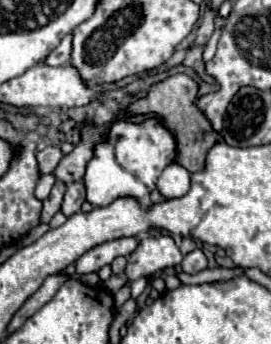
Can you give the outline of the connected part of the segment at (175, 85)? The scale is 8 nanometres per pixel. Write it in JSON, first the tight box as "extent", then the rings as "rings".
{"extent":[125,74,223,172],"rings":[[[173,74],[161,82],[151,84],[147,96],[133,100],[127,110],[125,110],[125,118],[131,116],[145,116],[145,114],[155,114],[161,124],[173,134],[175,144],[177,144],[177,162],[187,168],[189,172],[199,172],[205,168],[205,156],[207,152],[223,140],[223,136],[219,132],[213,130],[211,122],[207,120],[207,116],[197,108],[197,92],[199,92],[199,84],[189,78],[187,74]]]}

